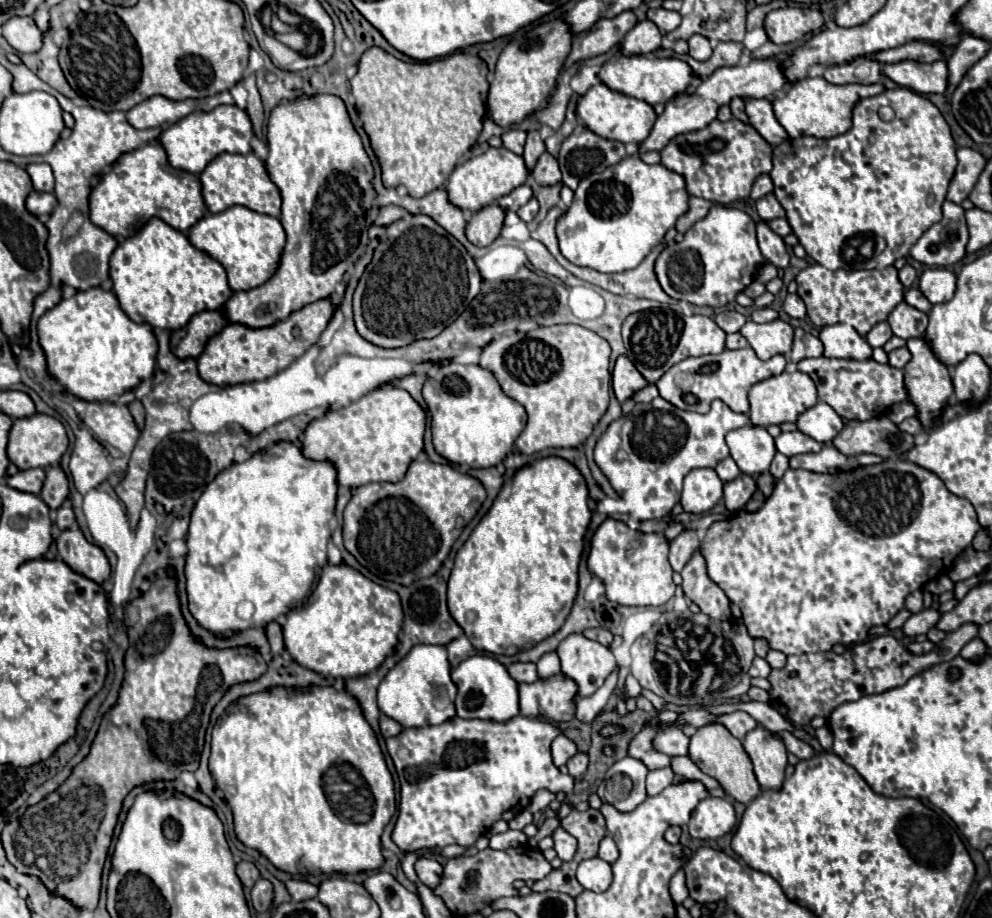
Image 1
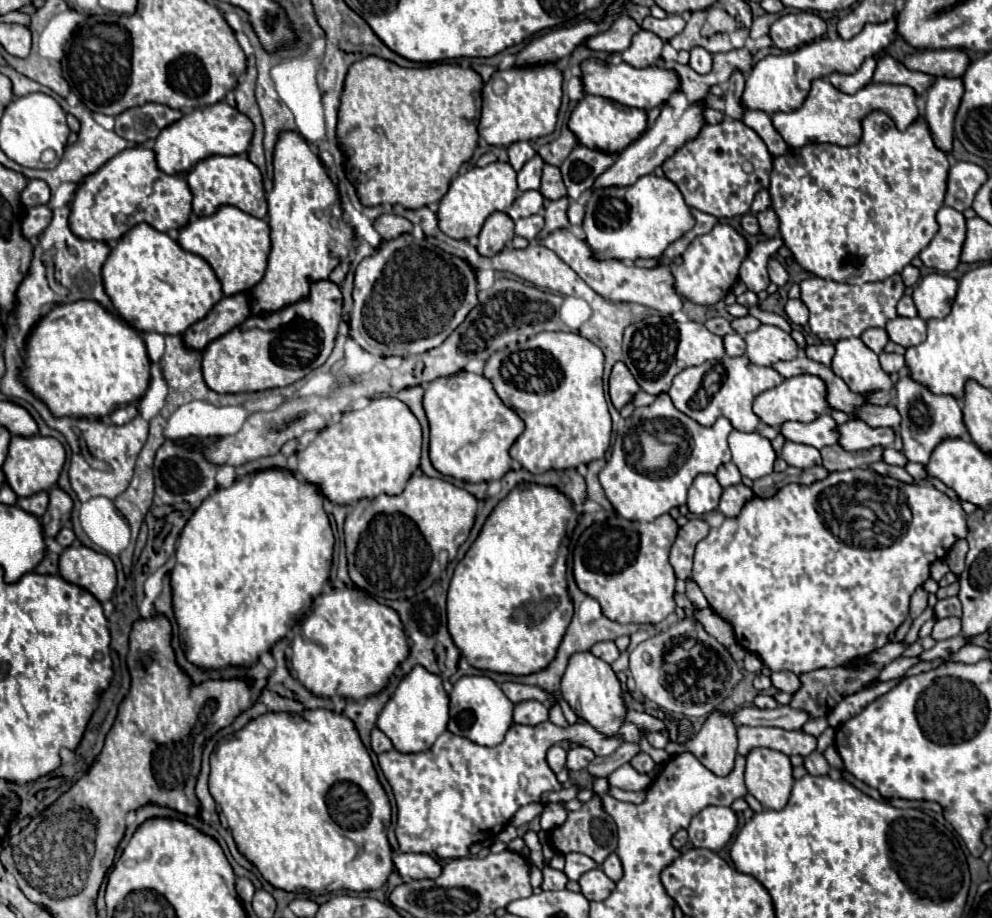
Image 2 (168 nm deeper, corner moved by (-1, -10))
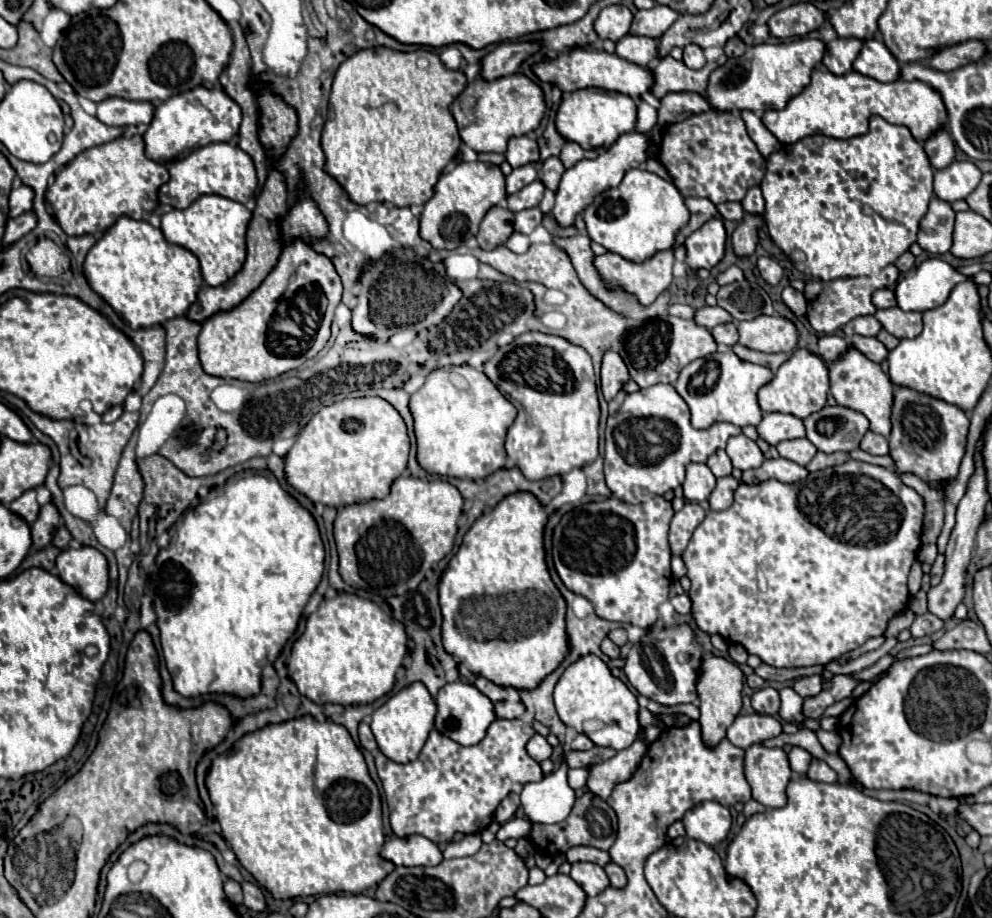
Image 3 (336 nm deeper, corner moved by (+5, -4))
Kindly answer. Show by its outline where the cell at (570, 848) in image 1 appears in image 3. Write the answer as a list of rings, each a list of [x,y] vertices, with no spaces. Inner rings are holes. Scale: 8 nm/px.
[[[575,846],[571,850],[567,850],[567,862],[595,862],[599,866],[607,866],[611,862],[609,852],[603,852],[599,848],[591,848],[591,846]]]

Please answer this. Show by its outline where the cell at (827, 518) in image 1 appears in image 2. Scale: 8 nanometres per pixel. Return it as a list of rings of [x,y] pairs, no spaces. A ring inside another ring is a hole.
[[[855,468],[845,472],[833,472],[825,480],[813,482],[809,486],[801,484],[787,484],[783,486],[773,498],[753,498],[749,500],[741,514],[735,518],[725,518],[719,528],[711,528],[707,538],[697,544],[695,550],[695,564],[691,580],[699,584],[703,590],[711,610],[729,622],[735,630],[737,642],[757,654],[771,670],[789,670],[793,674],[811,672],[817,668],[835,668],[843,666],[855,656],[867,656],[873,650],[887,644],[887,636],[899,628],[899,624],[909,616],[909,598],[911,594],[929,578],[929,568],[937,560],[945,560],[949,550],[957,540],[967,538],[967,512],[963,510],[961,502],[947,496],[945,492],[929,486],[929,484],[905,484],[897,482],[895,478],[881,476],[869,468]]]

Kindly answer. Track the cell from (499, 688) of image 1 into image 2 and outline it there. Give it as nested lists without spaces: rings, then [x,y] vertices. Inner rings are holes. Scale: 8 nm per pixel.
[[[463,676],[453,684],[449,694],[451,718],[449,730],[457,736],[469,738],[481,746],[497,746],[503,742],[509,726],[513,724],[513,702],[505,698],[503,690],[489,676]]]

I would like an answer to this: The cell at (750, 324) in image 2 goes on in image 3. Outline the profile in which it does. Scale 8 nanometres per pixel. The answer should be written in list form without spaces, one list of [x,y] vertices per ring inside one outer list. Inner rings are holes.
[[[703,306],[703,308],[697,308],[695,310],[695,318],[693,318],[699,326],[711,330],[713,326],[717,324],[723,324],[723,322],[731,322],[731,316],[727,312],[723,312],[723,308],[719,306]]]

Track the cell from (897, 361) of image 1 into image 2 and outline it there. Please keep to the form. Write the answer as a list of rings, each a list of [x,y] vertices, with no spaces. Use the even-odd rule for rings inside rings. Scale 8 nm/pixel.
[[[881,352],[879,354],[879,362],[881,362],[881,368],[891,374],[891,372],[899,372],[905,368],[905,358],[901,354],[885,354]]]

